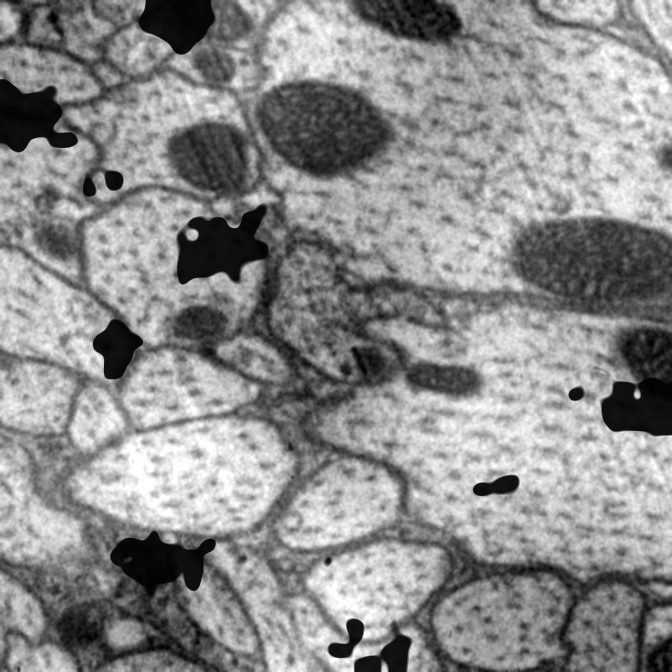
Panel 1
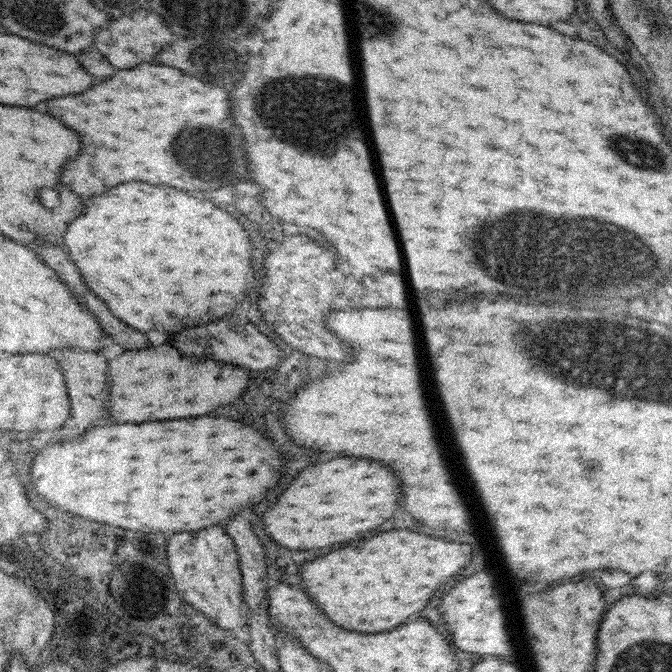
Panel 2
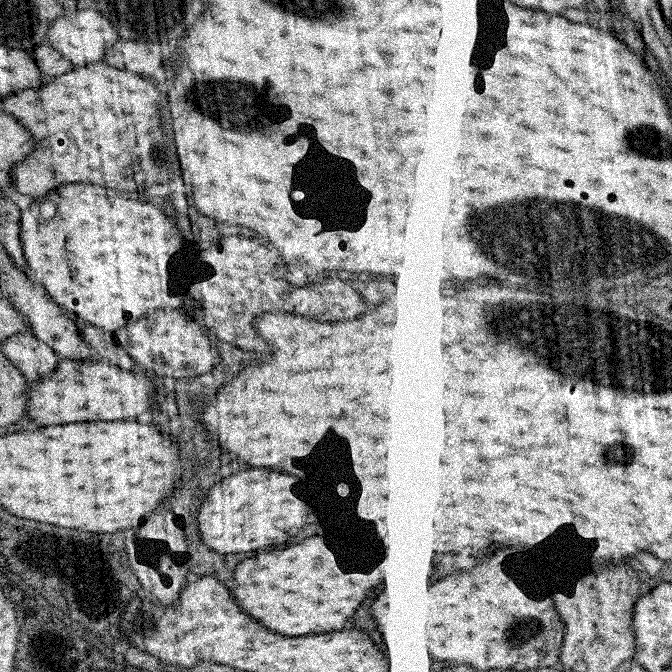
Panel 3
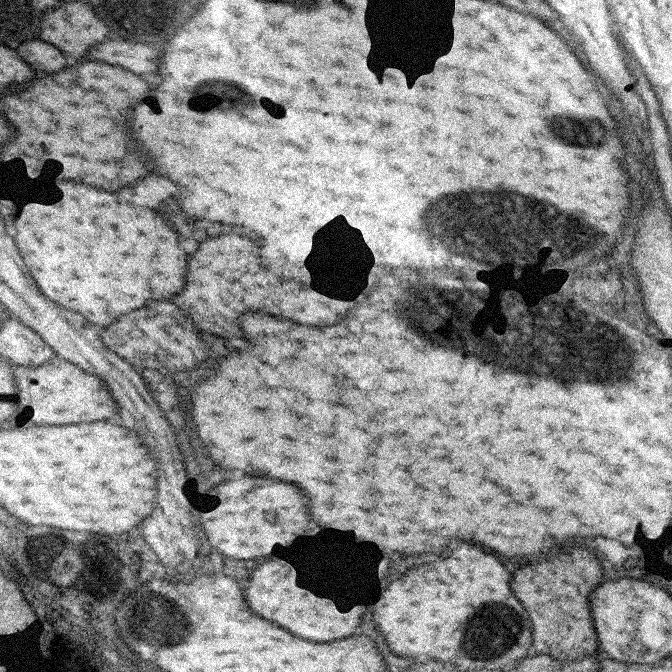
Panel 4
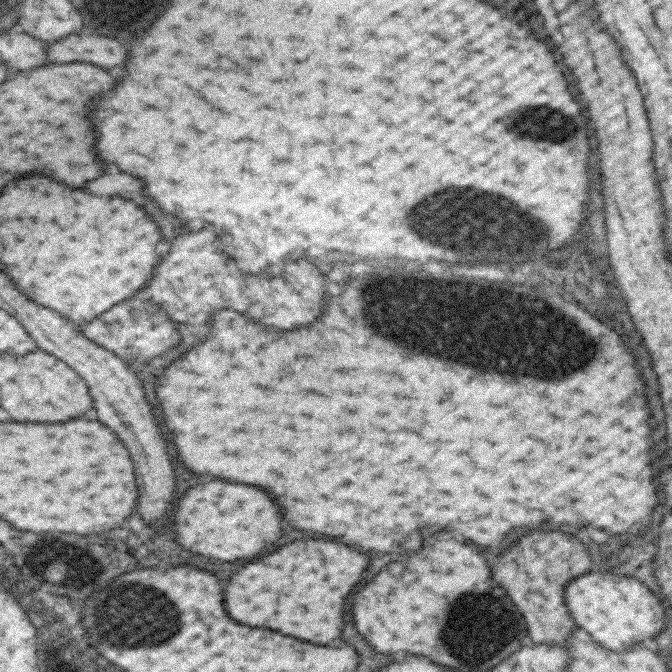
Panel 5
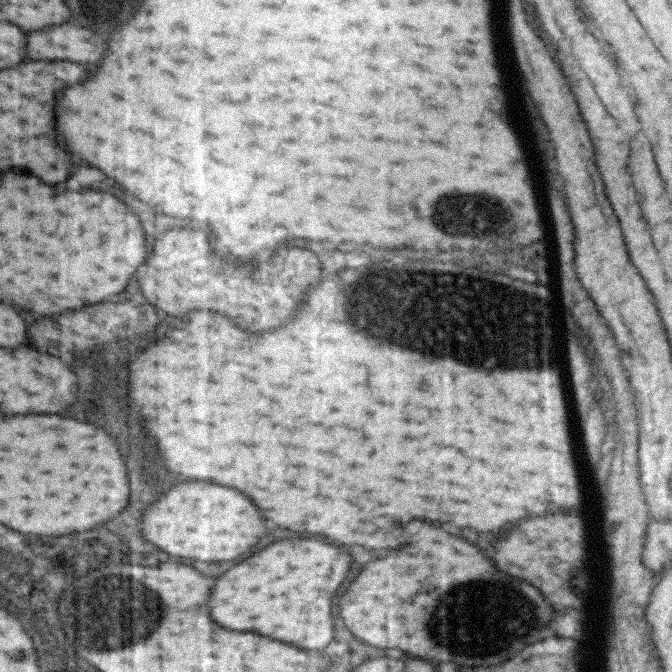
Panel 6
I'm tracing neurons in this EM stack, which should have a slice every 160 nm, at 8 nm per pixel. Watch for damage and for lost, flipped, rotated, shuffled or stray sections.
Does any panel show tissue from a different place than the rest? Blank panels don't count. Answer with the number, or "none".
none

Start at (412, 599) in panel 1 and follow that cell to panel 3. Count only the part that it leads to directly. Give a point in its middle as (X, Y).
(303, 591)

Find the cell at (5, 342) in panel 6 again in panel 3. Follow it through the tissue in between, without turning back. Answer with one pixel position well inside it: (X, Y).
(36, 360)

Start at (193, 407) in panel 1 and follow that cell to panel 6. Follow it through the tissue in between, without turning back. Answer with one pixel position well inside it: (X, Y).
(13, 380)

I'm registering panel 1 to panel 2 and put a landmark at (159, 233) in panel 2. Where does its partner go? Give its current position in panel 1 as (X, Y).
(144, 237)

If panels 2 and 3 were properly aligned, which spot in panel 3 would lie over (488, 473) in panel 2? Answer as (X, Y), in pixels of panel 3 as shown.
(540, 466)

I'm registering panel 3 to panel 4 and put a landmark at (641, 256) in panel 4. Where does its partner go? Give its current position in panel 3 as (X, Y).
(669, 258)

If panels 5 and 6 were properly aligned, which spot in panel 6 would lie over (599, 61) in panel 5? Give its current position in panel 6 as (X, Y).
(573, 63)

